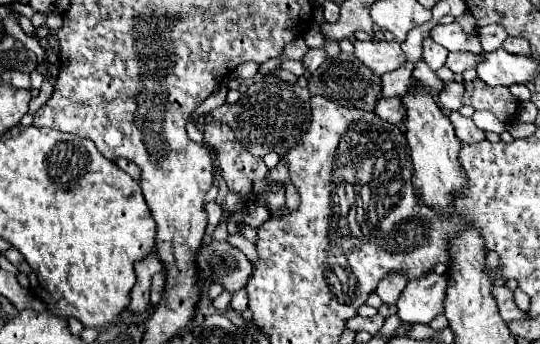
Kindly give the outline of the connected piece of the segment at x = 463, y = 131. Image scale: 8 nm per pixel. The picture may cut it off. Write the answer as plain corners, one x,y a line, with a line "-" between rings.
453,111
453,113
449,113
449,121
453,123
459,141
463,141
465,145
473,145
473,143
479,143
485,139
485,133
473,123
473,119
465,119
457,111

